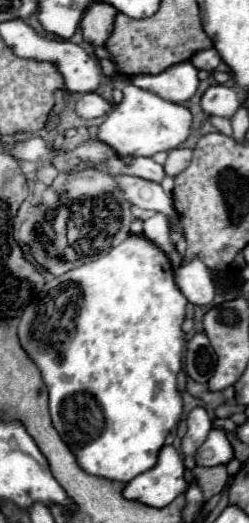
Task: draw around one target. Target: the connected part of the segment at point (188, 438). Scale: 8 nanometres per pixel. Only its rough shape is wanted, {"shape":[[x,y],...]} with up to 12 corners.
{"shape":[[195,407],[187,417],[181,449],[185,467],[195,469],[193,455],[213,427],[209,413]]}

